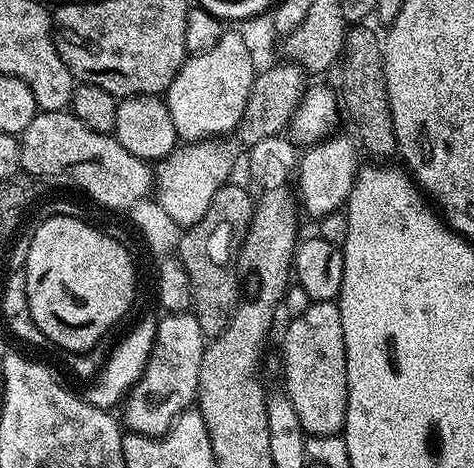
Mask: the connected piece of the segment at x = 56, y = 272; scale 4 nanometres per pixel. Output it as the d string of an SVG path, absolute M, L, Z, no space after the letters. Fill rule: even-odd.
M55 214L45 219L35 231L30 231L31 243L25 267L29 312L33 312L37 328L41 328L52 347L60 346L72 355L93 349L130 312L135 302L137 262L135 258L127 262L133 254L123 254L115 242L107 242L110 236L110 233L99 231L97 227L67 214Z

